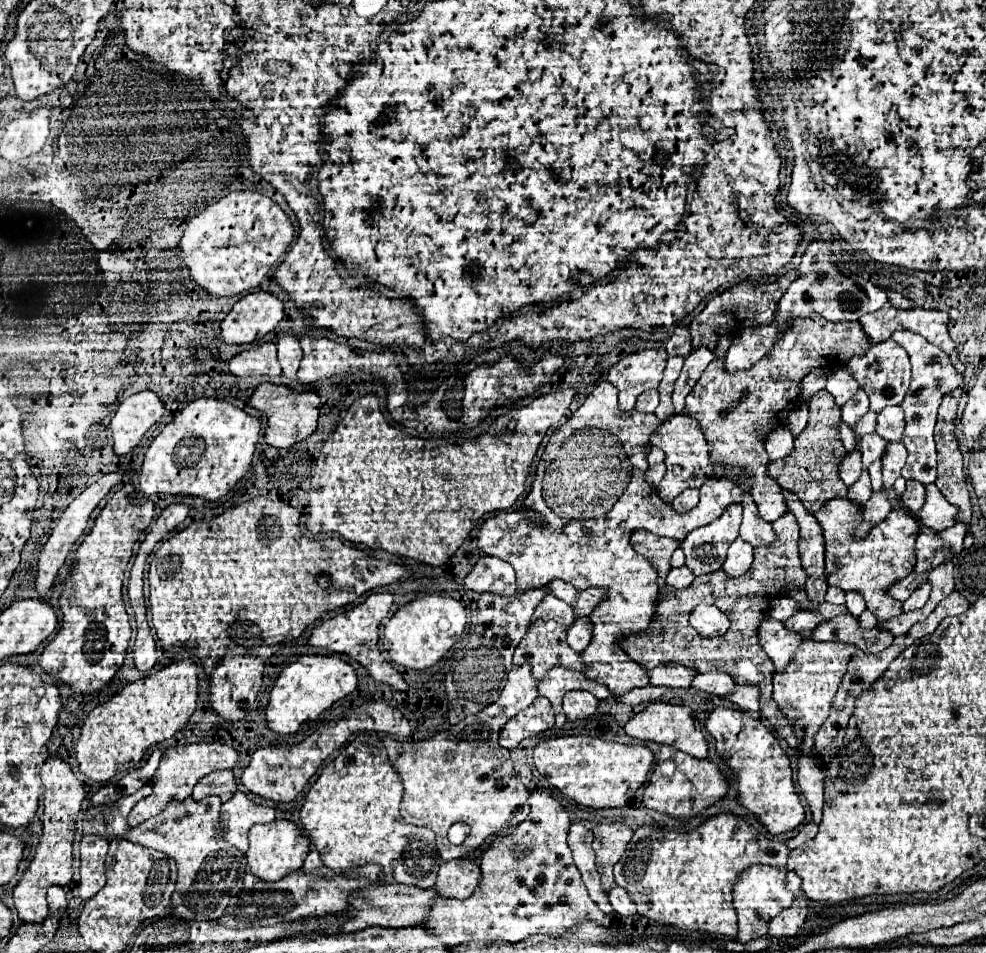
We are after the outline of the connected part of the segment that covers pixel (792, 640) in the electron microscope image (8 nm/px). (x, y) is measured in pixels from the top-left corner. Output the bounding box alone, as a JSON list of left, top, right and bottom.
[758,618,802,670]

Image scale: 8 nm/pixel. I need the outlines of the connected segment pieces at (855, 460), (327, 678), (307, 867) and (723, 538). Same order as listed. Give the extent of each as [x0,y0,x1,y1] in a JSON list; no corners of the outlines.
[[840,450,862,486],[266,656,358,736],[302,850,324,872],[680,506,742,576]]

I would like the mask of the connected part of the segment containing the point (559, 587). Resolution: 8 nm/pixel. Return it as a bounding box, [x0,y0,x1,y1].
[550,580,578,606]

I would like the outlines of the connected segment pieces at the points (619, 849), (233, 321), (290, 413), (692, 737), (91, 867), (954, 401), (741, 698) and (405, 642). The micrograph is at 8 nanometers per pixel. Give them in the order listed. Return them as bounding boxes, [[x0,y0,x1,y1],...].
[[592,822,632,894],[220,292,284,344],[250,384,320,448],[624,702,708,758],[80,836,108,900],[936,387,970,526],[722,683,760,712],[384,594,466,670]]

